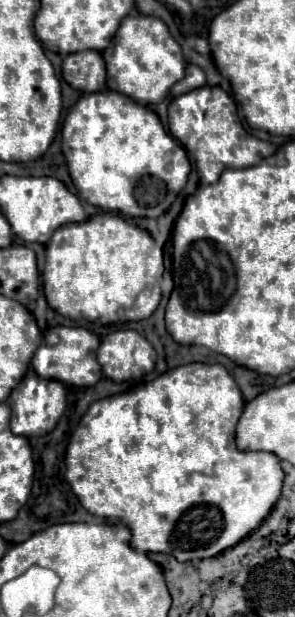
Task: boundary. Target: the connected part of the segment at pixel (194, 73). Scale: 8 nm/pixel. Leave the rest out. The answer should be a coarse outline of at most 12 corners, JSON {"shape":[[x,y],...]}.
{"shape":[[188,64],[186,76],[172,86],[180,96],[206,84],[204,72]]}

